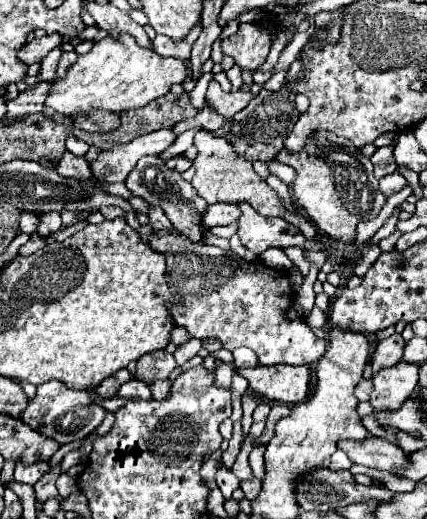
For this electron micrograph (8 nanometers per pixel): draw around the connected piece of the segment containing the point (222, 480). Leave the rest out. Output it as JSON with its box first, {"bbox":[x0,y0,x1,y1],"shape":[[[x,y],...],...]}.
{"bbox":[216,465,240,499],"shape":[[[224,465],[218,469],[218,475],[216,475],[216,483],[224,495],[224,499],[232,499],[232,493],[234,489],[240,487],[240,481],[236,479],[236,475],[232,471],[228,471]]]}

